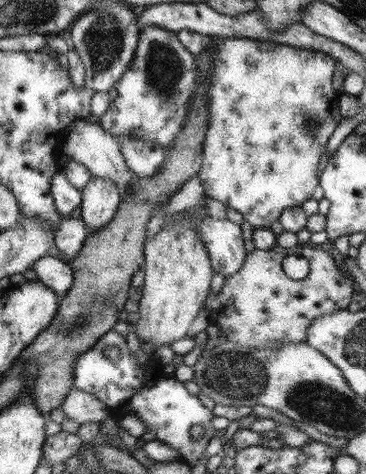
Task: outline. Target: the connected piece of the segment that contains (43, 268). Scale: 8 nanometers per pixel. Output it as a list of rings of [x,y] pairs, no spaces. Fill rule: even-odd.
[[[53,252],[39,258],[29,268],[39,278],[39,282],[51,288],[58,298],[66,294],[73,276],[68,263],[61,260]]]

